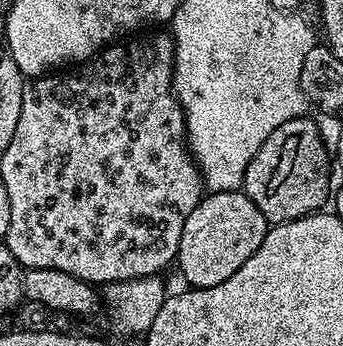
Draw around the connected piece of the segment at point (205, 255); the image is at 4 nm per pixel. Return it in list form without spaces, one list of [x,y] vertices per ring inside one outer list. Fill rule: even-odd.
[[[244,191],[209,192],[202,195],[195,210],[187,214],[187,222],[183,222],[176,267],[181,267],[186,285],[195,288],[219,286],[219,282],[227,282],[227,278],[231,278],[231,274],[259,250],[266,231],[267,221]]]

